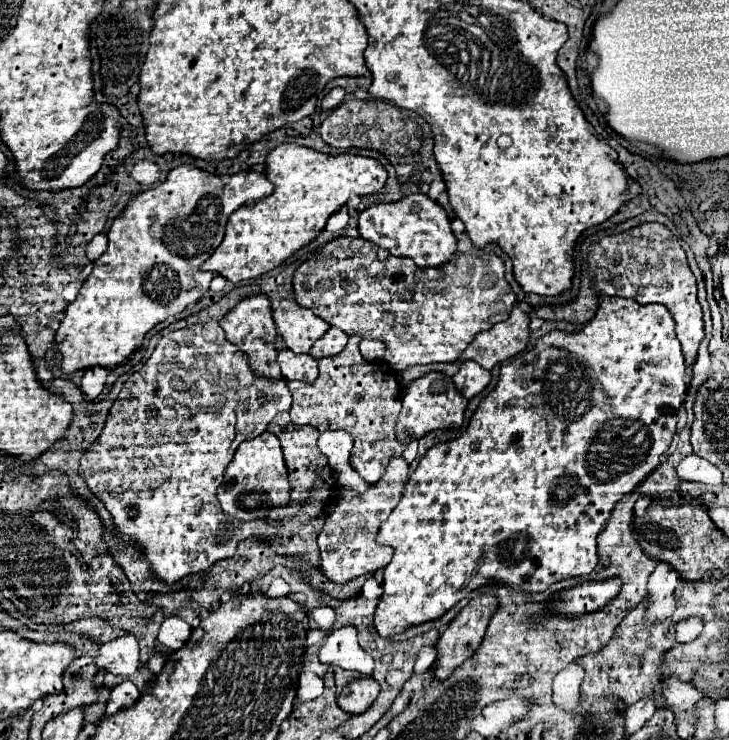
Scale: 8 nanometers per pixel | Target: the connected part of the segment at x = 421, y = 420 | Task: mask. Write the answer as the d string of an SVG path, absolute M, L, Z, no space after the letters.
M430 371L414 381L408 383L408 389L402 397L402 411L398 415L398 429L400 429L400 439L418 439L430 431L444 429L444 427L460 427L464 419L464 409L468 401L460 397L456 391L456 385L452 383L452 377L448 377L442 371Z

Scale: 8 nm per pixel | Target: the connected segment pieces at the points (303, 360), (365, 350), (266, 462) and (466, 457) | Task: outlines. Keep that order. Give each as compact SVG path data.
M290 349L278 351L278 363L284 379L314 381L318 377L318 361L308 353L294 353Z
M362 339L362 343L360 343L360 353L372 361L380 361L384 351L386 351L386 347L378 339Z
M264 431L256 439L240 443L232 463L226 467L224 481L218 489L218 501L226 515L244 521L268 517L274 507L286 507L290 503L288 467L284 463L280 441L274 433Z
M604 297L598 305L594 319L588 321L580 331L566 333L554 329L544 337L540 337L532 349L522 351L516 359L500 367L496 387L482 399L468 427L456 439L442 441L426 451L426 455L418 463L418 469L410 475L410 481L406 483L404 497L390 513L390 517L380 525L380 533L376 539L394 549L394 557L390 565L386 565L384 569L384 583L382 583L384 593L374 613L374 627L382 637L390 637L394 633L408 629L410 625L442 617L470 591L490 581L504 581L524 591L544 591L554 581L588 575L596 567L598 563L596 537L602 531L604 523L608 521L614 503L620 501L626 493L634 491L634 487L660 465L676 433L678 411L684 405L688 385L686 385L684 355L680 349L680 341L676 339L674 325L676 323L672 323L672 313L664 305L658 303L640 305L624 297Z

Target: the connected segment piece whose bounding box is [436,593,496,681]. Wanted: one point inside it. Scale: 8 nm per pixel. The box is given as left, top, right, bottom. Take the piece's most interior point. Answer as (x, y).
(462, 637)

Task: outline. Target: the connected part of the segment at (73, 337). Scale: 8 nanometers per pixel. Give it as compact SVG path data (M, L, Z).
M180 165L172 169L164 183L138 193L120 217L114 219L108 231L108 249L96 259L90 277L78 291L74 303L66 307L66 315L56 331L56 341L62 353L62 371L68 375L76 369L94 365L116 367L134 349L142 345L142 337L164 319L184 311L208 293L214 273L202 271L200 265L222 243L224 225L238 207L246 201L260 201L274 191L274 185L258 171L240 171L236 175L212 175L196 165Z

